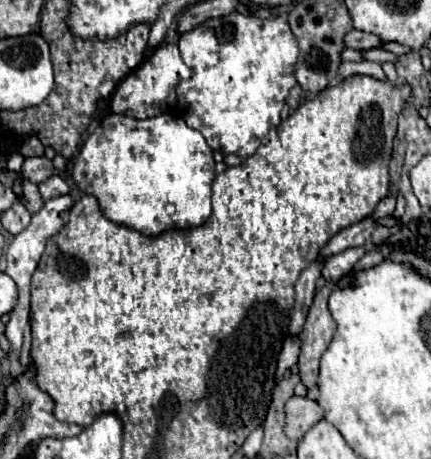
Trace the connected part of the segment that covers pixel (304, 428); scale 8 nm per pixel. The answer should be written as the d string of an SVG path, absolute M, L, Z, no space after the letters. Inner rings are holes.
M291 397L285 403L285 435L291 441L299 441L319 419L323 419L321 407L307 397Z

